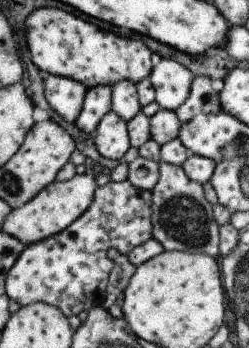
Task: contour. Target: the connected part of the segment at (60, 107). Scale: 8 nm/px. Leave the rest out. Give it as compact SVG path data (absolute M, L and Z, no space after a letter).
M45 74L44 98L49 107L67 123L73 124L81 111L86 87L78 81Z

